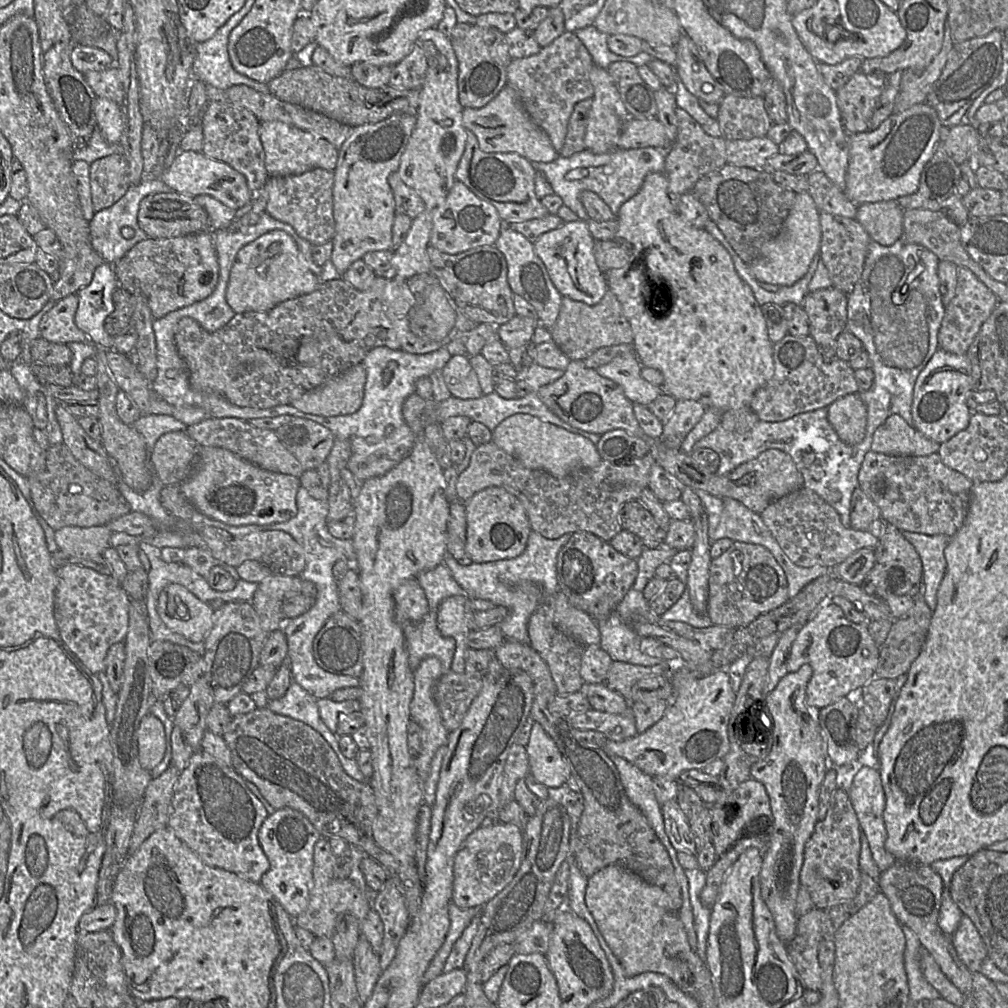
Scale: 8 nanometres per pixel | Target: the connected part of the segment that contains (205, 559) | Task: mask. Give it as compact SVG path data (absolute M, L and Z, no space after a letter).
M164 547L160 549L160 557L167 563L180 563L189 566L205 580L210 570L217 565L228 571L236 581L241 580L237 573L237 568L226 565L222 561L215 559L211 554L211 550L206 547Z

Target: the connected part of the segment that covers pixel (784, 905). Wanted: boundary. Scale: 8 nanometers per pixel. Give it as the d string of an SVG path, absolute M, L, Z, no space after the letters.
M803 664L798 671L787 673L784 677L782 677L777 686L766 696L765 706L768 709L769 720L770 722L772 722L772 746L769 753L764 758L760 758L750 768L751 778L761 782L765 786L767 794L769 796L770 808L772 812L771 821L765 821L764 826L766 826L766 828L760 829L766 830L768 834L768 847L763 856L760 871L761 896L773 916L777 936L785 945L793 939L796 932L798 916L795 913L795 905L796 897L800 888L799 876L804 859L804 848L806 842L809 840L814 831L815 824L818 821L819 791L825 777L825 773L830 768L830 763L825 752L825 741L823 740L820 726L817 722L817 716L810 711L810 708L807 708L805 703L806 687L810 678L812 677L812 674L813 669L811 665Z

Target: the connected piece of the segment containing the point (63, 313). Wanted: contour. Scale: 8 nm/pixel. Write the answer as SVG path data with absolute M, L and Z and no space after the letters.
M77 294L56 302L40 321L40 337L53 343L91 343L87 335L75 324L78 303Z

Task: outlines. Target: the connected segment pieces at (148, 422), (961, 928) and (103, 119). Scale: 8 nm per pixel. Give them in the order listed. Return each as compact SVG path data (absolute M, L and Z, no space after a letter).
M165 414L142 415L132 426L143 436L149 452L161 435L168 432L185 431L187 428L183 422L172 415Z
M962 915L958 928L951 936L958 957L972 972L979 972L987 957L986 946L972 920Z
M98 98L96 105L97 129L109 144L120 144L124 122L119 104L108 98Z

